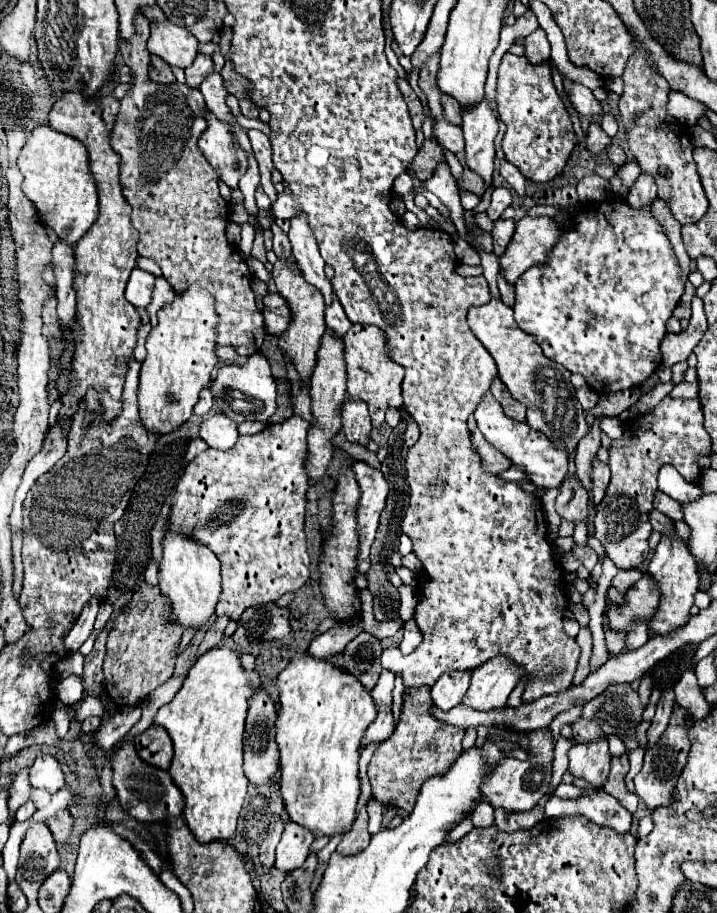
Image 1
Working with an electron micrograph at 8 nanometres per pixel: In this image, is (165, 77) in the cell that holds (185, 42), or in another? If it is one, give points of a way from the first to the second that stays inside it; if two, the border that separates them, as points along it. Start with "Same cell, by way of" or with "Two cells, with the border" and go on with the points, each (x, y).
Two cells, with the border (150, 55), (158, 55), (159, 57), (161, 57), (161, 59), (163, 59), (163, 61), (166, 61), (172, 67)

